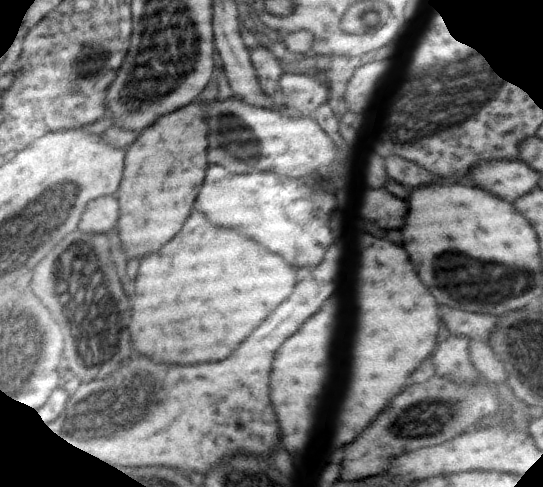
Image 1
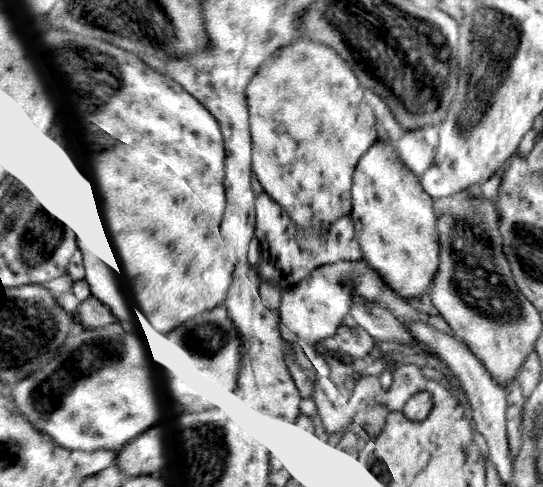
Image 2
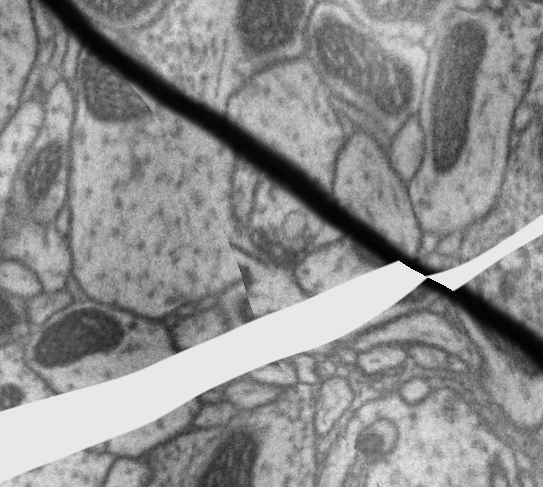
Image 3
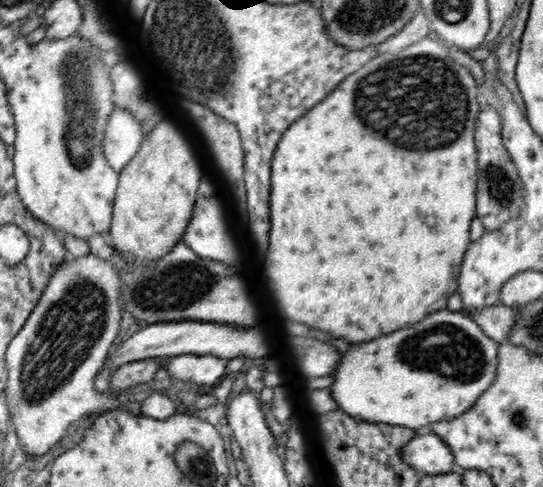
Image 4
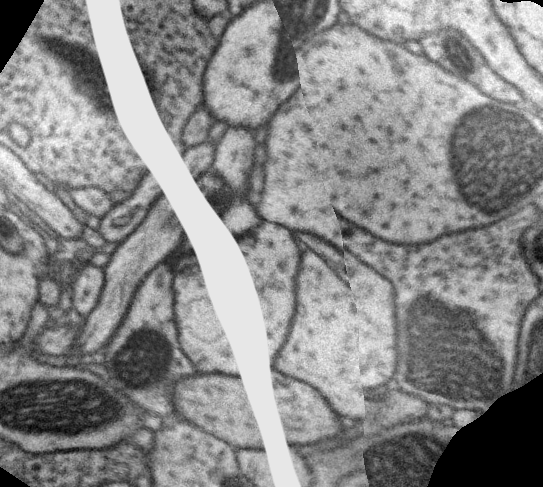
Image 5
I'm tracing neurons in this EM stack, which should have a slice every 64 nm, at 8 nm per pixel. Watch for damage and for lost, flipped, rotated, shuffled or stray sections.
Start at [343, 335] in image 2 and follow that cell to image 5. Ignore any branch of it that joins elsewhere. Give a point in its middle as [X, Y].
[87, 289]

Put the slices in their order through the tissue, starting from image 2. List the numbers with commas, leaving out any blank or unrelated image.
2, 1, 3, 4, 5

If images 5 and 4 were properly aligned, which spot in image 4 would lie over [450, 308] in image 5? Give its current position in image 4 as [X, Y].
[242, 71]

